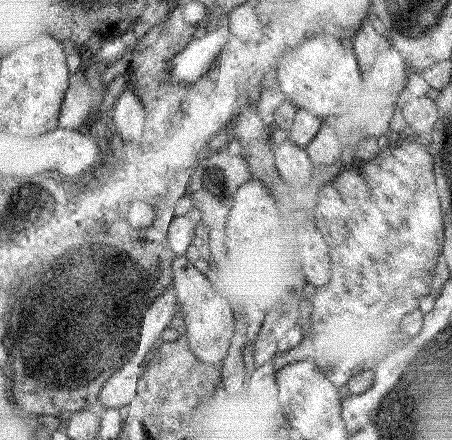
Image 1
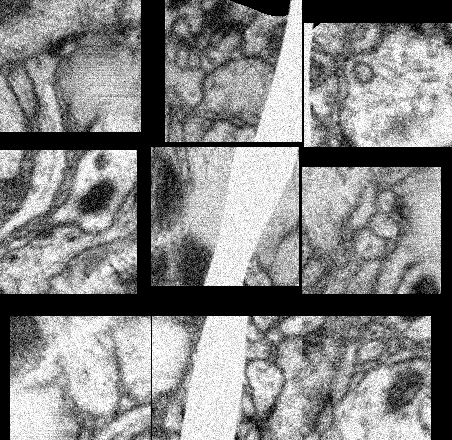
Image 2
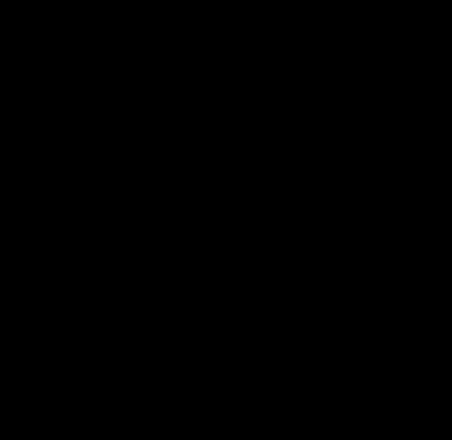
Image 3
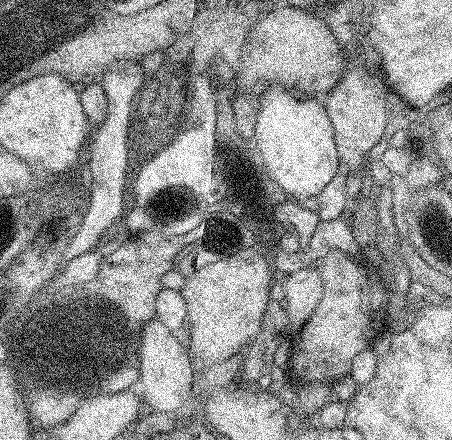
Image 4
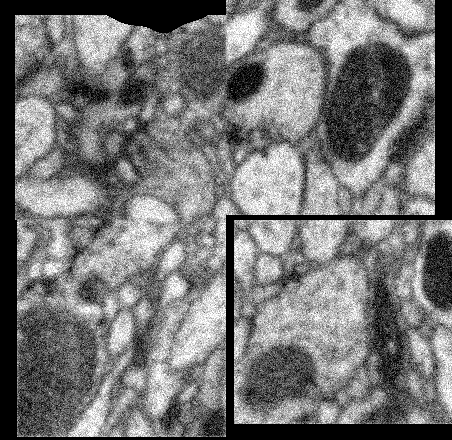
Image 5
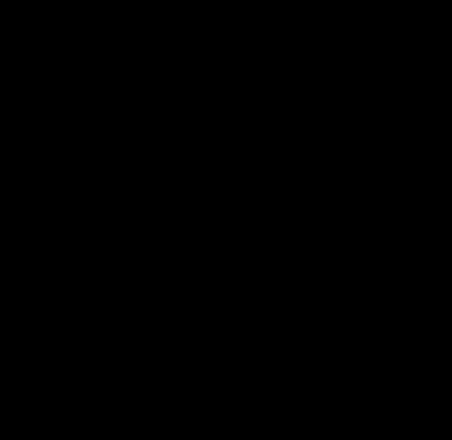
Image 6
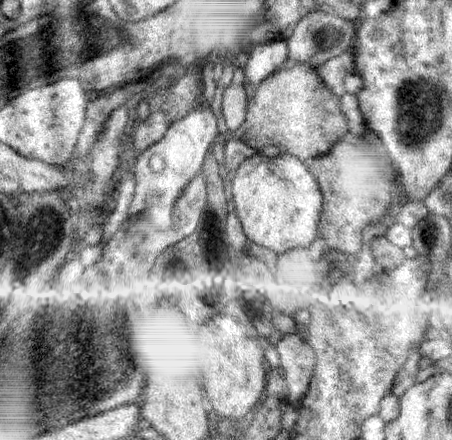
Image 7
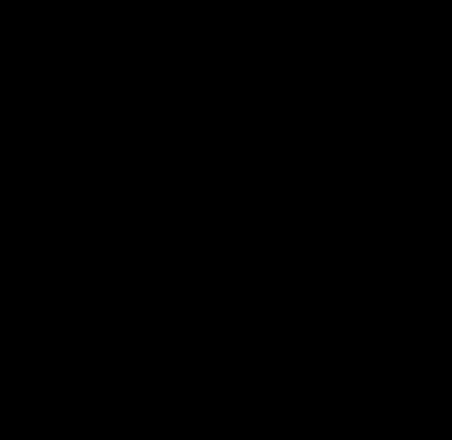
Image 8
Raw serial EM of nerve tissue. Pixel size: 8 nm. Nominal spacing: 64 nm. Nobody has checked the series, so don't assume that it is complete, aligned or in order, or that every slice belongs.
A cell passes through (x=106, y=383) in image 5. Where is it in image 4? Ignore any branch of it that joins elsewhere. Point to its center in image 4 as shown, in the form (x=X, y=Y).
(x=100, y=419)

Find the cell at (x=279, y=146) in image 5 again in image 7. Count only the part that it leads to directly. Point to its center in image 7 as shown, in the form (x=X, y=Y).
(x=274, y=200)

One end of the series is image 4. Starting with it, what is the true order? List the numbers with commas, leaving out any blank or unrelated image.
4, 2, 7, 1, 5

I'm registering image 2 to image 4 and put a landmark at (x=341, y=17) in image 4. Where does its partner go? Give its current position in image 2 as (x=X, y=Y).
(x=317, y=98)

